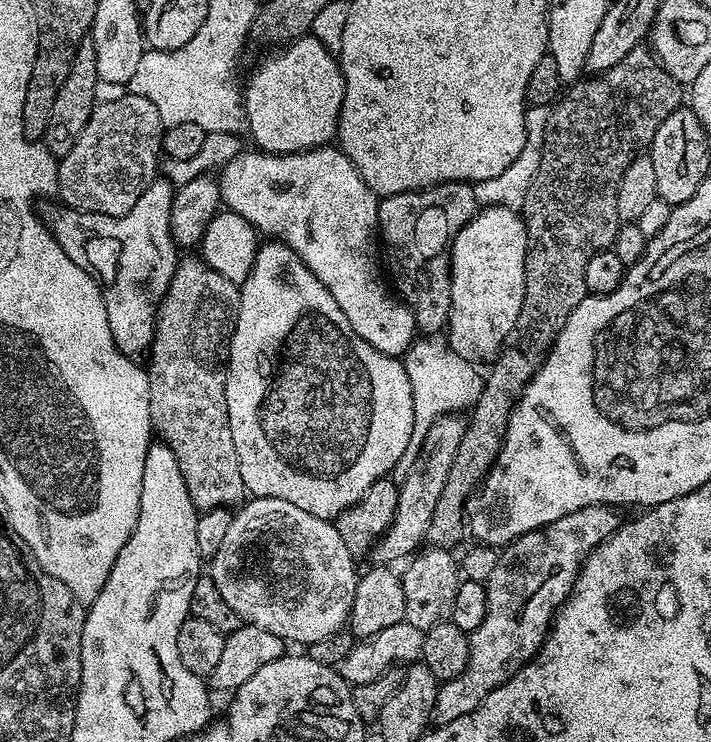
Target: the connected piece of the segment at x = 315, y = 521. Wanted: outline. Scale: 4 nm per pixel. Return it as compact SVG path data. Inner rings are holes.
M258 496L241 503L218 554L210 557L210 564L214 586L218 586L218 594L226 598L230 610L237 612L243 623L270 630L270 634L278 634L285 642L293 640L307 646L337 635L348 623L358 579L357 561L346 550L346 542L342 542L333 521L306 514L306 510L282 502L282 498Z

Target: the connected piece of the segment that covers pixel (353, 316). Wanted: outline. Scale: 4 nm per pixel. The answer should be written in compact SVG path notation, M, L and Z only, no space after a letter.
M317 146L304 152L279 154L251 151L238 153L218 172L223 207L250 222L257 233L265 232L268 235L265 237L290 246L290 250L294 250L294 254L298 254L298 258L302 258L304 265L312 271L314 278L330 290L334 302L338 302L342 314L346 314L346 322L350 322L354 334L358 334L362 342L370 342L374 350L387 356L403 357L417 339L418 329L407 304L396 298L384 300L385 277L378 259L378 197L366 186L354 162L350 162L348 155L336 146Z

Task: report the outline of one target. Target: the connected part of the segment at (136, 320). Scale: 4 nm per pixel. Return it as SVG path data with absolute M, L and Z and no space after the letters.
M157 178L149 184L142 198L134 202L134 210L130 210L121 216L107 216L106 214L94 214L93 212L79 212L73 208L52 208L46 215L46 223L52 237L59 242L74 266L82 266L86 274L96 277L100 293L106 302L106 322L110 322L110 334L116 343L116 349L122 354L133 358L140 358L152 347L152 336L157 327L157 305L166 294L166 290L172 281L172 275L178 263L178 245L172 238L170 230L170 206L172 205L172 193L174 184L170 181Z

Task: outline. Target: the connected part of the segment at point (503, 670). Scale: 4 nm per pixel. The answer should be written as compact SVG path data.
M591 504L582 510L574 510L574 514L566 514L566 518L558 518L558 522L550 522L538 530L530 530L512 543L503 545L496 557L494 570L490 570L490 578L486 582L486 618L482 618L482 626L478 626L478 630L468 633L470 658L466 662L466 670L462 670L458 678L450 678L440 684L432 711L433 725L449 724L462 718L462 714L470 714L470 710L478 710L478 706L482 706L489 694L494 694L498 686L510 682L510 678L514 678L514 674L518 674L522 666L536 657L552 629L556 613L576 584L576 575L584 565L584 559L620 527L622 517L616 512L619 511L607 504Z

